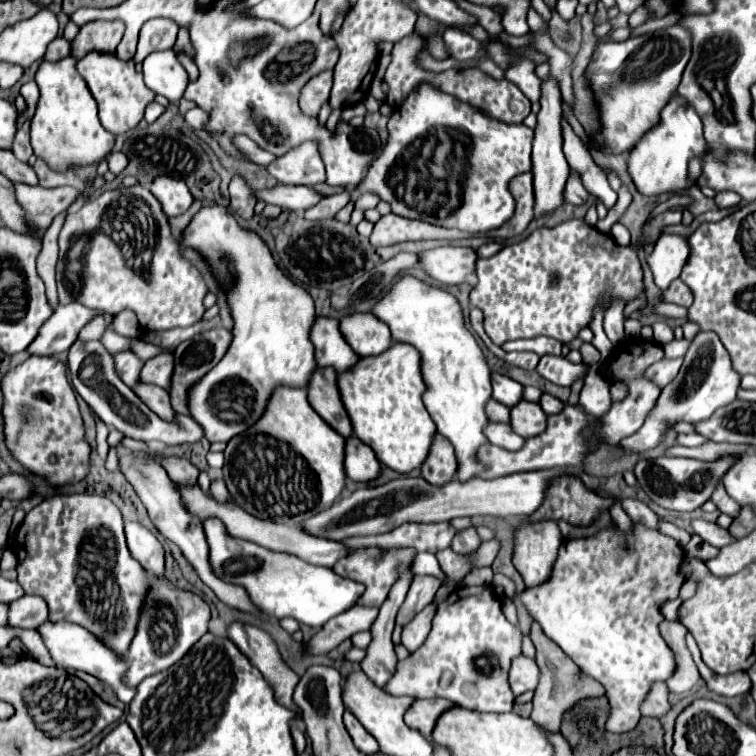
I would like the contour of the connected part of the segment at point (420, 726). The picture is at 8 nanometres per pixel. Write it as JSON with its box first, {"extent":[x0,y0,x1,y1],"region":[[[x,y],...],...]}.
{"extent":[404,698,454,740],"region":[[[430,698],[430,700],[414,700],[412,708],[408,708],[408,714],[404,716],[404,722],[410,728],[416,728],[426,740],[430,740],[434,724],[438,720],[438,716],[448,710],[450,706],[454,706],[450,700],[444,698]]]}

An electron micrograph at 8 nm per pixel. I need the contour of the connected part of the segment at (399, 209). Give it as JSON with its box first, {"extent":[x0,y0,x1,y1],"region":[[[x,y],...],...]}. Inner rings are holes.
{"extent":[352,84,534,234],"region":[[[424,84],[424,88],[416,88],[416,92],[412,92],[412,96],[408,96],[390,116],[388,144],[370,166],[366,180],[354,190],[352,200],[358,200],[362,192],[374,192],[392,204],[394,214],[404,218],[418,218],[470,234],[484,234],[502,226],[514,214],[514,198],[508,190],[508,182],[522,172],[530,172],[532,136],[534,132],[524,124],[504,124],[502,120],[484,116],[484,112],[476,112],[470,104],[460,104],[454,96]]]}

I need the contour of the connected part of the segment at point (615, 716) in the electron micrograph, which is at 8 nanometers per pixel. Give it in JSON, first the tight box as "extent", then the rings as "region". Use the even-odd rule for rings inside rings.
{"extent":[520,524,684,732],"region":[[[616,524],[602,528],[590,538],[564,538],[552,576],[536,588],[526,588],[520,599],[534,620],[540,622],[544,634],[554,640],[574,664],[590,678],[598,680],[610,704],[610,716],[606,720],[608,732],[628,732],[636,728],[640,718],[640,704],[656,680],[666,680],[674,672],[674,654],[662,640],[658,624],[664,620],[660,606],[664,598],[678,598],[678,590],[684,584],[682,574],[684,550],[670,536],[662,536],[654,528],[632,524],[628,532],[622,532]]]}

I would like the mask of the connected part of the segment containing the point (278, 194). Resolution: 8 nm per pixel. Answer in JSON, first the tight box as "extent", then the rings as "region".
{"extent":[256,186,324,212],"region":[[[276,186],[272,190],[256,192],[256,196],[262,198],[266,204],[276,204],[284,210],[294,212],[306,212],[324,198],[312,186]]]}

